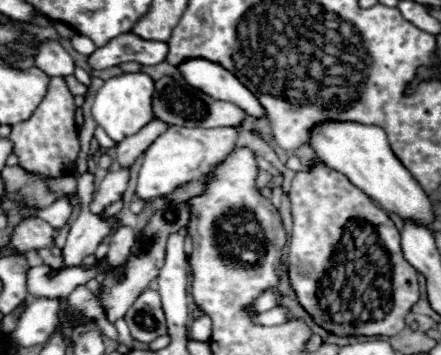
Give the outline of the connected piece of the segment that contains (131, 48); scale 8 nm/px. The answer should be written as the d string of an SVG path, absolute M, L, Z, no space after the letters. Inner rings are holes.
M120 34L116 40L110 40L104 48L98 48L90 56L92 68L110 68L124 62L138 62L142 66L154 66L164 62L168 56L166 42L150 42L142 40L136 34Z

